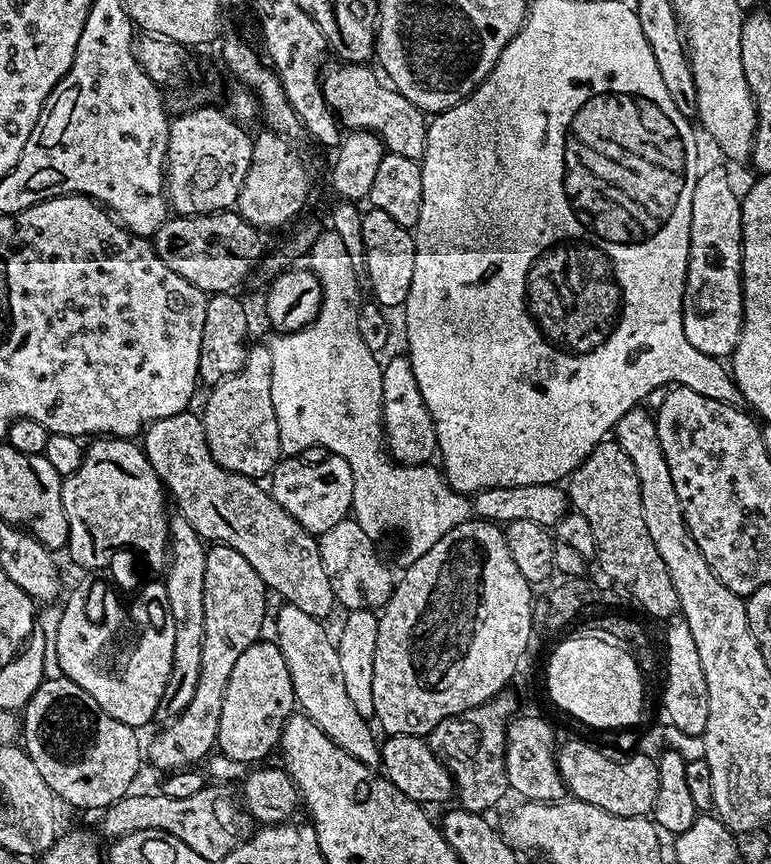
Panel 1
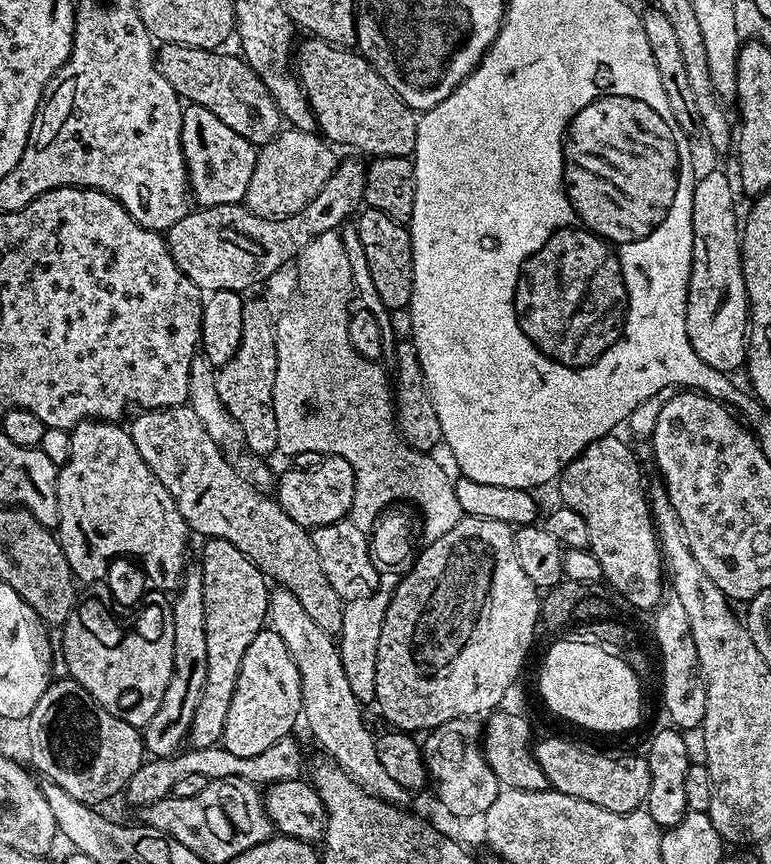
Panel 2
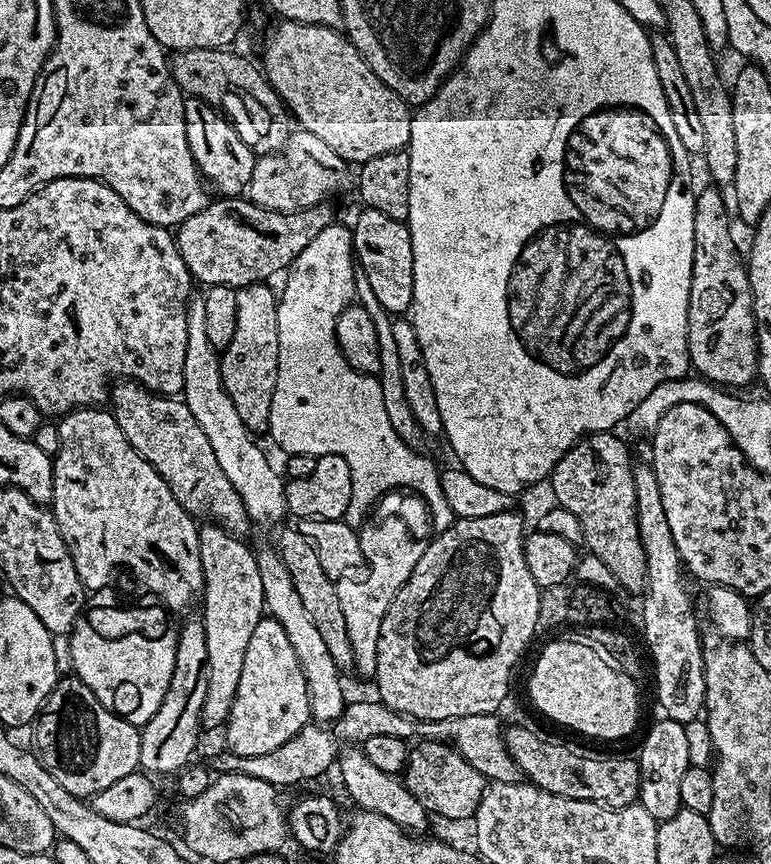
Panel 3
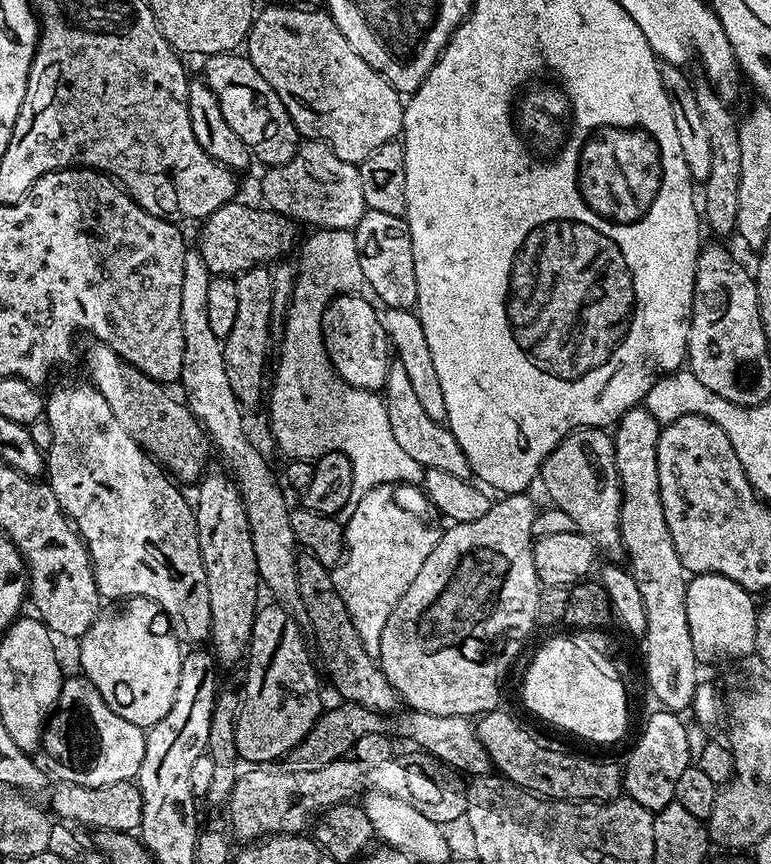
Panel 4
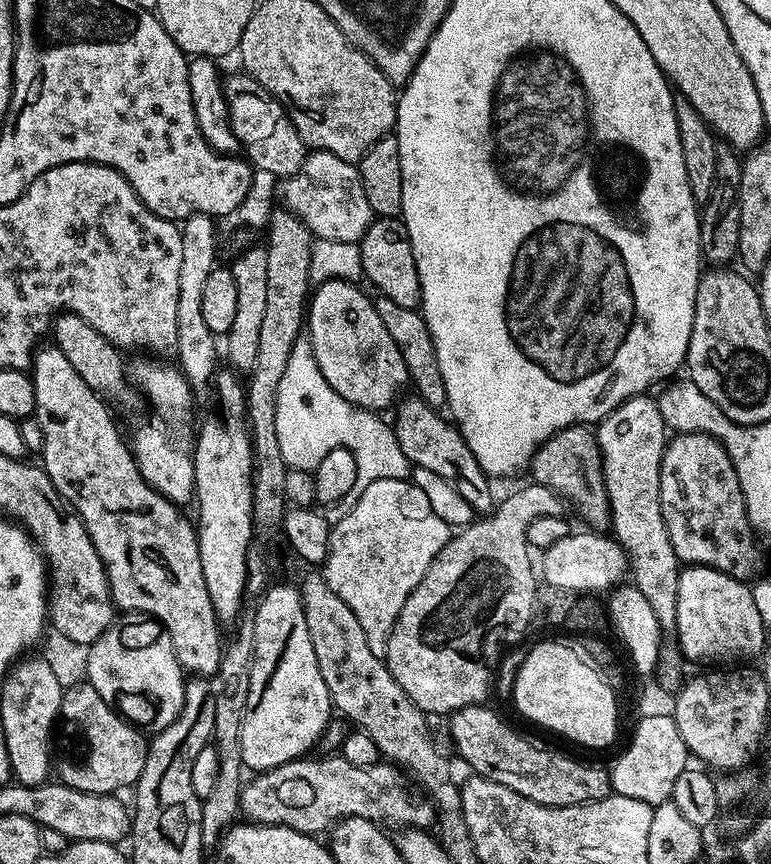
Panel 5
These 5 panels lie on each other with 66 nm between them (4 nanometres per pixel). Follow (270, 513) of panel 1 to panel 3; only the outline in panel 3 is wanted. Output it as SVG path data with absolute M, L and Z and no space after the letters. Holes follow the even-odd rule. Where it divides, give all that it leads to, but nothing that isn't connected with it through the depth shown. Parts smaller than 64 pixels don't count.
M120 382L111 389L110 411L118 426L122 426L126 442L154 466L166 486L170 486L174 498L178 498L193 518L207 518L230 534L244 534L250 528L248 511L238 490L234 490L230 478L222 474L222 466L218 466L218 457L214 455L206 433L198 426L183 399L160 396L135 382ZM295 527L288 528L281 534L278 551L282 562L286 562L286 570L290 570L294 590L298 590L310 619L322 634L326 650L330 650L330 658L334 658L341 670L351 669L354 665L354 650L350 647L350 634L346 631L346 614L342 614L342 605L338 602L336 581L328 577L326 570L322 570L318 554L314 554L314 546Z

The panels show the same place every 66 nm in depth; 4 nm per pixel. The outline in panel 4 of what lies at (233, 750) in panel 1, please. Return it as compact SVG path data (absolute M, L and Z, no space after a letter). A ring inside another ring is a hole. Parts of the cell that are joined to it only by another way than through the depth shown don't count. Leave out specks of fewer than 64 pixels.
M272 602L269 605L269 608L261 607L257 611L252 627L252 641L248 644L246 657L248 677L243 677L242 680L242 703L236 727L236 749L240 760L249 760L249 765L252 766L264 766L269 762L276 762L272 760L278 759L279 756L280 759L287 757L292 748L298 746L302 738L306 738L322 711L320 680L316 677L317 665L309 645L308 648L304 645L304 636L300 633L301 625L279 604Z

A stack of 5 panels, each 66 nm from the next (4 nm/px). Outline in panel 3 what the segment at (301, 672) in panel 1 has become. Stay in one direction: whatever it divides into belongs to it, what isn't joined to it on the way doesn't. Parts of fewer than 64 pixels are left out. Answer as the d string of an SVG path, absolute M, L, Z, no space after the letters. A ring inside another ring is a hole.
M275 547L259 549L256 552L258 574L262 577L262 594L267 615L286 630L290 638L290 646L294 646L294 654L298 654L298 662L302 666L302 674L306 678L306 690L310 698L311 719L316 722L334 722L344 712L346 697L344 684L340 681L342 670L330 658L330 650L326 650L324 639L318 626L310 619L310 614L302 603L298 590L294 590L294 582L290 578L290 570L286 570L286 562L282 562L279 551ZM345 747L338 756L339 768L340 780L344 783L349 798L357 804L357 809L382 814L390 818L390 822L413 834L423 833L423 828L427 826L428 820L430 821L430 813L424 809L422 802L418 802L418 798L414 798L414 794L410 794L410 790L399 775L378 770L378 766L374 766L374 762L366 758L363 747Z

